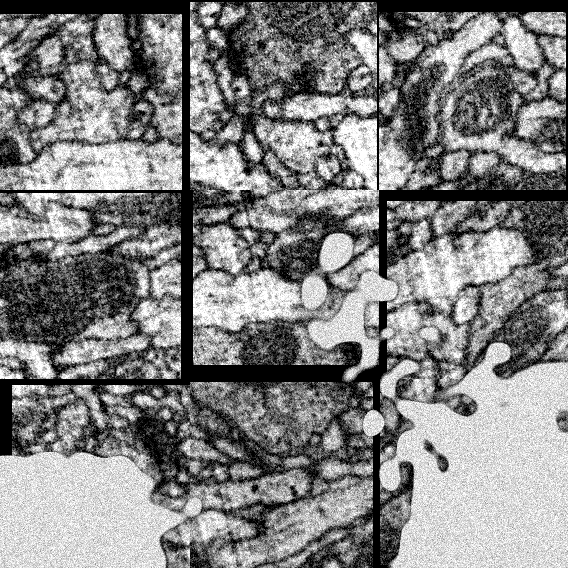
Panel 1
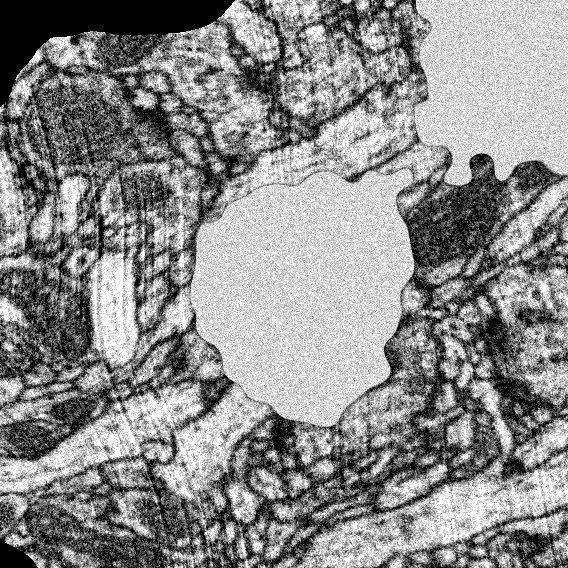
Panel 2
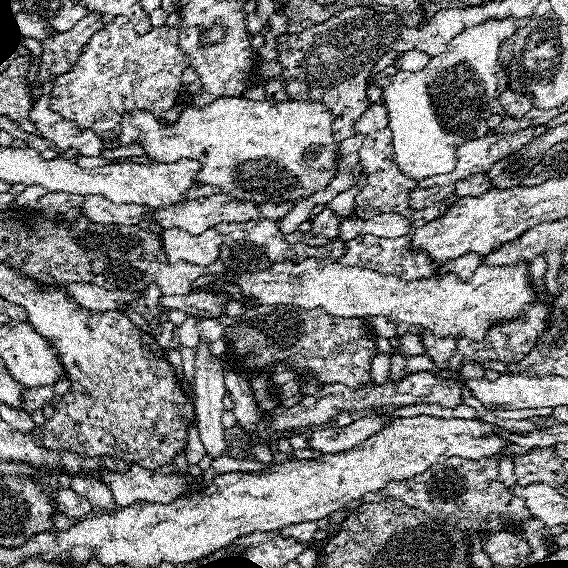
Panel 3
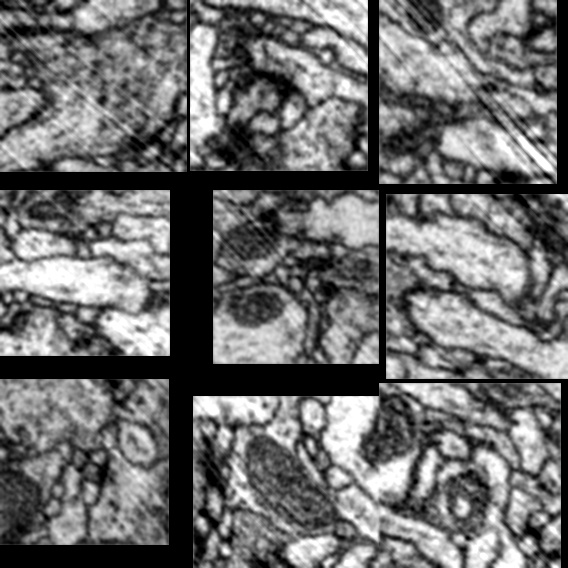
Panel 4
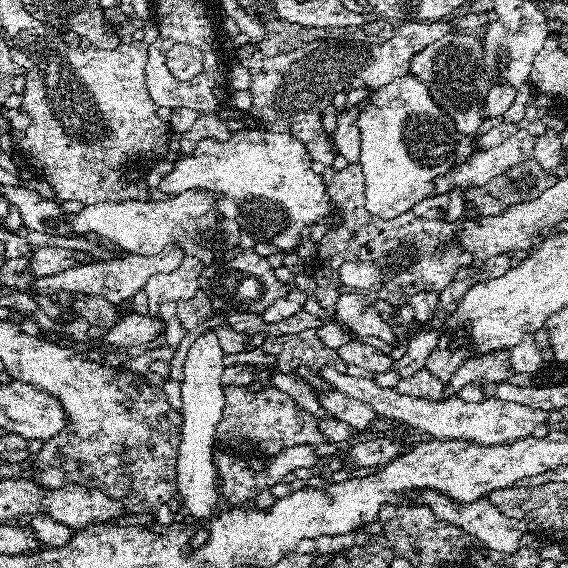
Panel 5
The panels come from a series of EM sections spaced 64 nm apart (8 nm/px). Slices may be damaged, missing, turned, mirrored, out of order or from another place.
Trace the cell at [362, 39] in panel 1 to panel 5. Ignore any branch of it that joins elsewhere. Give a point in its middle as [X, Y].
[330, 13]

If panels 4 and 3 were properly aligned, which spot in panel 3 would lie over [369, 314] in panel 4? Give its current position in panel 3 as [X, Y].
[395, 196]

